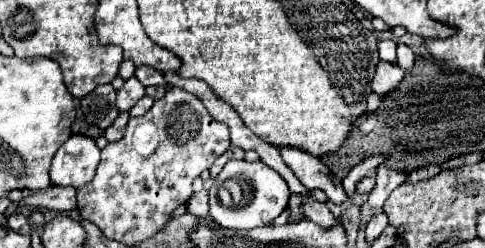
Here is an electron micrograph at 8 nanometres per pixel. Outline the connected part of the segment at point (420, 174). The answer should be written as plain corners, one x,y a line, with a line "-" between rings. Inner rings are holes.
430,164
430,166
422,166
422,168
416,168
410,176
408,176
408,182
420,182
420,180
428,180
432,176
436,176
440,172
440,166
436,164

